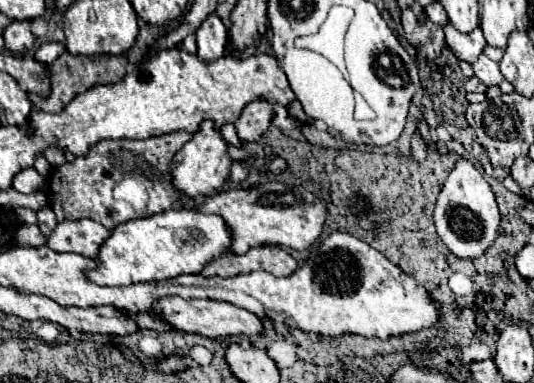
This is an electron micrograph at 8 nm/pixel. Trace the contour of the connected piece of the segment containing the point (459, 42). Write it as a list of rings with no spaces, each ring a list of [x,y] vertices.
[[[450,23],[444,27],[446,33],[446,45],[452,49],[452,53],[456,51],[460,61],[466,63],[474,63],[478,59],[478,55],[482,53],[482,49],[486,47],[486,39],[482,35],[480,29],[474,29],[472,33],[458,33],[454,31],[454,27],[450,27]]]

